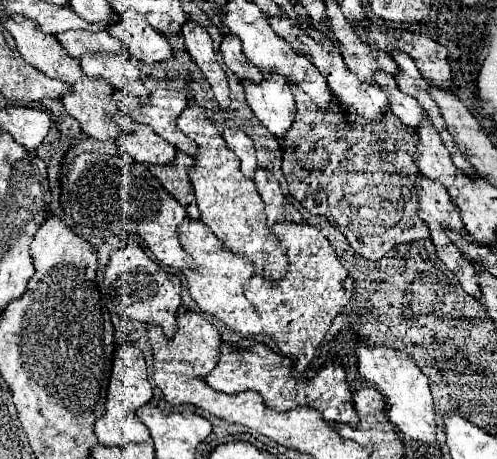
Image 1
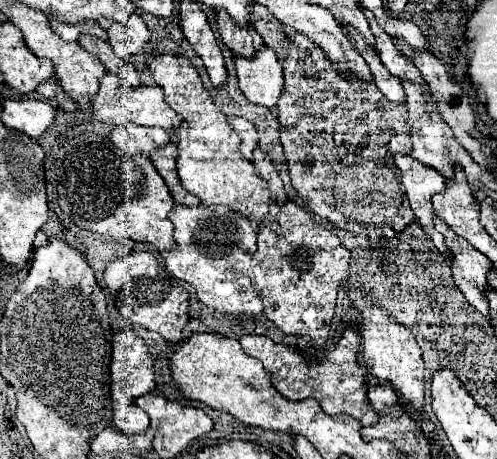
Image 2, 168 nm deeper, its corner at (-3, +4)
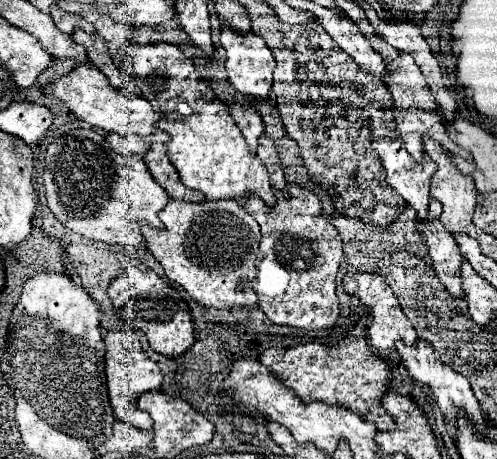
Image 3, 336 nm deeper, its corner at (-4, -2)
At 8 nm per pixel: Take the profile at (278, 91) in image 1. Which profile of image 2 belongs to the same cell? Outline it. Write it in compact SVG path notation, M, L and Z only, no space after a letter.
M263 46L253 58L235 56L239 90L255 104L273 108L283 90L283 68L271 48Z

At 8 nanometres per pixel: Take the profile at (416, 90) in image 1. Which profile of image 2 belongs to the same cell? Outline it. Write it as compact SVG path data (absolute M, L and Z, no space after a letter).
M365 12L365 16L367 16L367 22L369 22L371 32L373 32L373 36L375 36L375 52L379 54L381 62L385 64L385 68L387 68L393 76L397 76L397 78L401 78L401 80L409 80L409 82L419 82L419 84L425 86L425 90L429 90L427 84L425 84L425 80L421 78L421 72L415 68L415 64L413 64L407 56L403 56L403 54L395 48L393 38L387 36L387 34L383 32L383 28L379 28L379 24L377 24L375 18L373 18L373 14L371 14L371 12Z

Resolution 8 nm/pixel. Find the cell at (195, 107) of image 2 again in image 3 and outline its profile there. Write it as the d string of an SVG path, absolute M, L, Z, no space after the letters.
M168 42L138 46L136 52L126 58L122 70L128 76L150 76L139 78L139 91L134 95L144 96L154 108L166 114L158 128L172 136L166 144L170 162L178 170L186 188L202 192L206 200L242 202L248 196L260 196L266 206L272 206L274 198L270 192L266 168L254 154L248 152L246 140L234 124L226 104L222 104L206 86L192 60L186 58L178 46Z

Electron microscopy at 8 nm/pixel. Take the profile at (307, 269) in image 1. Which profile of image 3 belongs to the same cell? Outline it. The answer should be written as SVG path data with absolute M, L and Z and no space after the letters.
M270 185L276 199L274 208L268 208L258 196L250 196L248 200L244 200L246 210L252 214L252 218L258 222L258 228L262 230L262 242L258 244L256 256L256 280L252 282L254 294L236 294L236 308L232 309L260 304L260 310L278 326L294 326L302 330L330 330L340 314L336 288L340 282L350 280L350 276L340 278L340 270L336 268L344 262L342 238L338 236L338 230L322 218L320 198L314 192L300 188L302 194L288 194L286 186L284 190L276 190Z

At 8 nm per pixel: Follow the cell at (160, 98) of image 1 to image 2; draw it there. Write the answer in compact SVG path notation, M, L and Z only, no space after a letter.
M106 73L100 80L99 90L91 98L91 110L93 110L93 114L95 114L95 118L99 122L109 124L109 127L112 127L111 132L117 126L129 126L129 124L135 124L135 126L159 126L159 128L165 128L167 132L173 132L175 126L181 122L181 116L177 112L173 112L169 108L169 104L165 102L163 90L159 86L142 85L135 88L120 85L119 91L119 78L111 73Z

